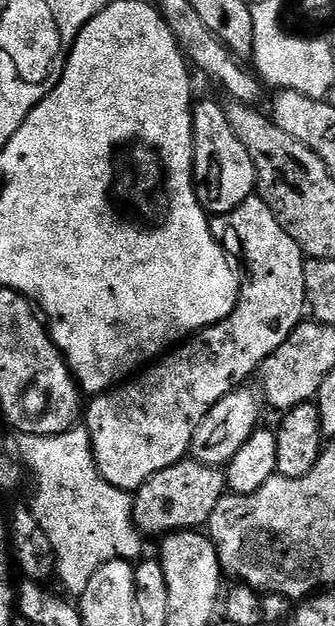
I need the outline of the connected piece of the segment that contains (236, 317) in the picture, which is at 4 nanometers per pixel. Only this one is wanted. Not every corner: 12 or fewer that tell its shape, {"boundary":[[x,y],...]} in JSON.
{"boundary":[[262,198],[214,215],[217,325],[92,397],[99,475],[140,490],[289,340],[305,255]]}

